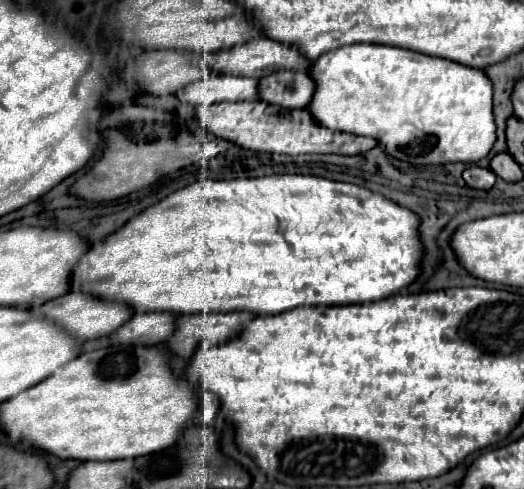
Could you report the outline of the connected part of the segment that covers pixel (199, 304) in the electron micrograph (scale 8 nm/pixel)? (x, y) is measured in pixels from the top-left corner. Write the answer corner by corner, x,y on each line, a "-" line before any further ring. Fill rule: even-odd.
270,175
270,177
258,177
258,179
232,179
232,181
200,179
176,193
170,193
160,203
156,203
156,205
148,207
146,211
142,211
140,215
132,217
122,229
104,237
100,243
96,243
88,251
88,255
80,261
80,265
76,267
72,289
86,291
86,293
110,299
110,301
122,301
140,313
146,313
146,311
174,311
174,313
252,311
258,315
276,315
276,313
296,309
300,305
350,305
350,303
378,301
378,299
386,299
390,295
396,295
396,293
402,293
404,289
408,289
408,285
412,285
422,273
424,245
422,245
420,229
418,229
422,219
418,219
414,211
398,205
396,201
392,201
380,193
372,195
374,191
370,191
366,187
360,187
354,183
332,181
332,179
322,181
322,179
326,179
326,177

